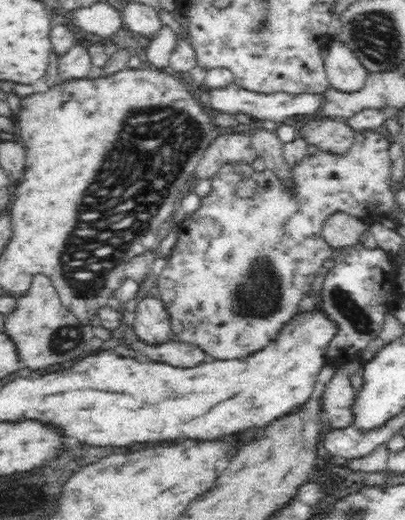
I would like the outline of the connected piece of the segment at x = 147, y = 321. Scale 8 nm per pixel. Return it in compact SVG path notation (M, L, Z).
M156 294L143 295L130 305L135 311L134 328L150 342L161 342L173 336L166 304Z

